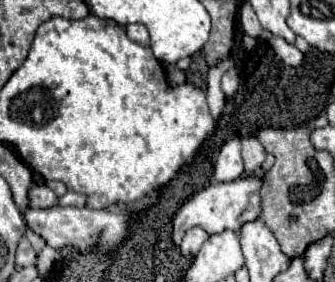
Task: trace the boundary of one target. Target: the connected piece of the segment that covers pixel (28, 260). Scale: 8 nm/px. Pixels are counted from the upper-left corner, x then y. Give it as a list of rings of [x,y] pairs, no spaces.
[[[23,236],[19,246],[17,246],[17,266],[33,266],[35,264],[35,252],[29,244],[29,240]]]

